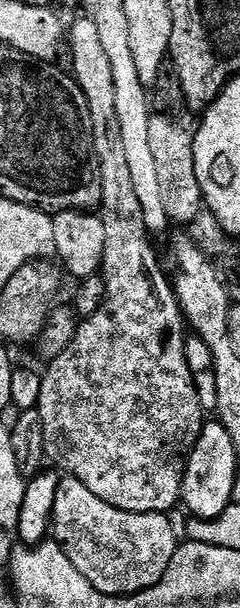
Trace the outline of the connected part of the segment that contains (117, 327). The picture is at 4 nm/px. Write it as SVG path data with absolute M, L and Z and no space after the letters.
M92 18L77 19L73 28L68 28L67 43L69 39L69 51L73 54L73 67L71 74L81 87L83 97L87 97L87 109L91 113L91 129L95 137L95 149L101 162L101 180L103 181L103 197L99 208L103 230L107 236L107 249L103 264L103 278L105 281L105 300L103 305L94 315L88 316L78 326L75 333L75 341L59 353L59 357L48 360L41 376L41 388L39 389L39 401L35 410L43 421L43 441L45 442L45 457L50 464L65 470L64 474L71 479L83 481L95 497L107 501L107 505L115 505L115 509L123 509L131 513L169 513L173 506L181 503L181 486L185 476L185 464L189 461L189 455L193 451L195 441L199 441L199 433L205 428L207 412L202 409L199 401L199 393L195 389L195 381L191 377L191 369L187 365L187 353L185 352L185 340L187 338L187 324L184 315L181 314L181 304L177 302L177 292L174 284L165 276L161 263L157 260L157 251L153 248L151 233L143 221L143 205L139 205L139 196L135 194L135 184L131 181L131 172L127 166L125 146L123 146L123 133L119 126L119 116L115 109L115 77L111 77L111 61L107 61L107 52L103 49L99 38L99 29L95 29Z

